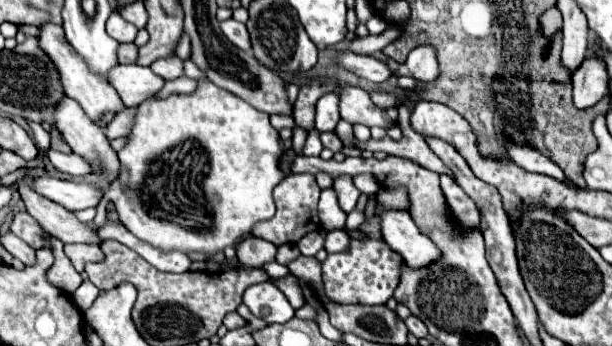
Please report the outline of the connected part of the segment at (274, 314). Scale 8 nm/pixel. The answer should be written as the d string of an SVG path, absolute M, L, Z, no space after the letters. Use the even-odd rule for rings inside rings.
M271 281L251 285L243 295L243 303L255 317L269 325L287 323L295 315L295 309L289 305L287 297Z

